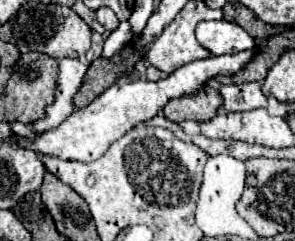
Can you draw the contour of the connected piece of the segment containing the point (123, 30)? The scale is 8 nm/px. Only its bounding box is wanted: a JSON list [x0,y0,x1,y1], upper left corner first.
[102,22,132,58]

